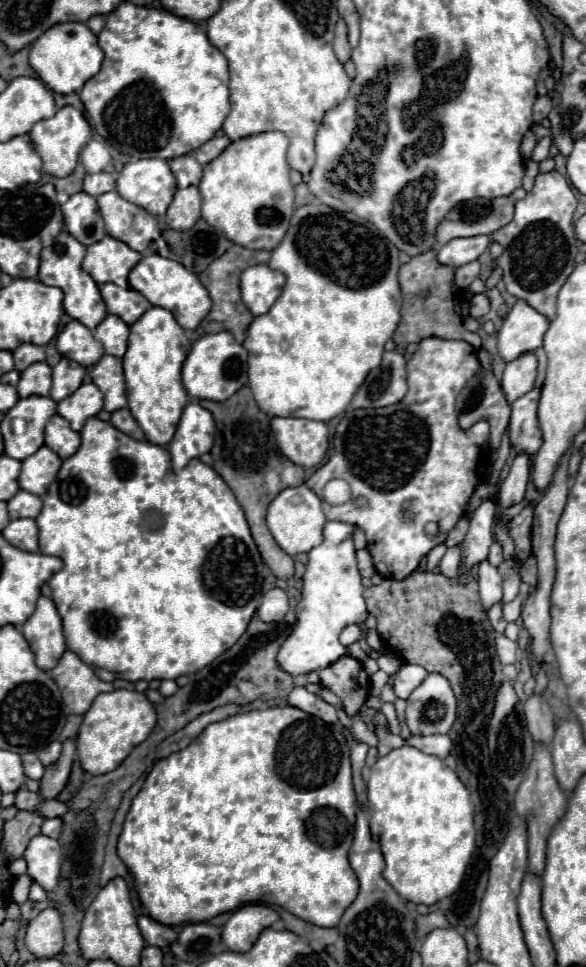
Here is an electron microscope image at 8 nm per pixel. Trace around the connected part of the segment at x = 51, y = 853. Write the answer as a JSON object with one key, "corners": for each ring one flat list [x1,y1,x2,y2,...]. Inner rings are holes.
{"corners":[[35,835,27,851,23,855,29,867,29,875,35,883,39,883,45,891,51,891,59,883,59,871,61,871,61,845,57,839,51,839,47,835]]}

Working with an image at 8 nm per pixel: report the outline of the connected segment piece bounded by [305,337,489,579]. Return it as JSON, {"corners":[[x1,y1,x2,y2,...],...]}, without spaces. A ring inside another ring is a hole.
{"corners":[[439,337,423,339,423,341,419,343,417,351,415,351,415,353,411,355,411,359,407,361,407,385,409,385,409,391,407,391,407,393,409,393,409,395,407,395,403,401,399,401,399,403,395,403,395,405,391,405,391,407,381,407,381,409,375,409,375,411,365,411,365,413,363,413,363,411,349,409,349,411,345,413,345,417,341,419,339,427,335,429,335,437,333,437,333,449,335,449,335,453,333,453,331,459,329,459,323,467,319,467,319,469,311,475,311,479,305,483,307,487,311,487,311,489,323,499,323,485,327,485,331,479,343,479,343,481,347,481,347,483,351,485,351,495,353,495,353,497,365,495,365,497,369,499,369,505,367,505,365,509,357,509,351,501,349,501,349,503,343,503,343,505,329,505,329,503,323,501,323,513,325,513,325,517,327,517,329,521,351,523,351,525,357,525,357,527,361,527,361,529,365,531,367,541,369,541,369,543,367,543,367,551,369,551,371,557,373,557,373,563,375,563,377,573,383,575,383,577,389,577,389,579,405,579,409,573,413,573,413,571,419,567,419,561,421,561,435,545,439,545,439,543,445,541,447,533,455,527,455,523,459,521,459,517,465,513,465,509,467,509,467,505,469,505,469,499,471,499,475,487,479,485,479,479,483,479,483,475,485,475,485,467,487,467,487,461,489,461,489,443,487,443,487,439,489,439,489,423,487,423,485,419,481,419,481,421,477,421,471,429,463,431,463,429,459,429,459,425,457,425,457,411,455,411,457,395,461,393,461,389,463,389,479,371,481,371,481,365,479,365,479,359,477,359,477,351,475,351,469,343,465,343,465,341,445,341,445,339,439,339],[431,521,435,521,435,523,439,525,439,533,437,533,435,537,429,537,429,535,425,533,425,525,431,523]]}

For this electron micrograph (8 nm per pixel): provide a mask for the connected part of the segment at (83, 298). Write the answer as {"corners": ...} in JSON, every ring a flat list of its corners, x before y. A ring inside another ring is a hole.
{"corners":[[61,231,55,239,53,245,45,247,41,251,41,267,39,267,39,281,45,285,55,285,65,293,63,299,63,307,67,311,69,317,81,321,85,327,95,329,99,325,99,321,105,319,107,309,105,309,105,301,99,293,97,283,91,279,91,275,87,275,81,269,81,261,85,257,85,247,77,241,71,239,71,235,67,235,67,231]]}

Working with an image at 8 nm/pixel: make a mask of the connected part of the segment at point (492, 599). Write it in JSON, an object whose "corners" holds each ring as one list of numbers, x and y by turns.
{"corners":[[487,561,479,565,479,595,481,595,481,605,483,609,491,609,495,603,501,601,503,591,501,591,501,575,497,567,491,567]]}

